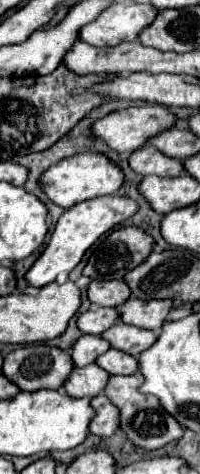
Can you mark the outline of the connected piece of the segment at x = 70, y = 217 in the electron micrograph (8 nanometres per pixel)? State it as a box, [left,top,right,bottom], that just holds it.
[27,193,139,287]

